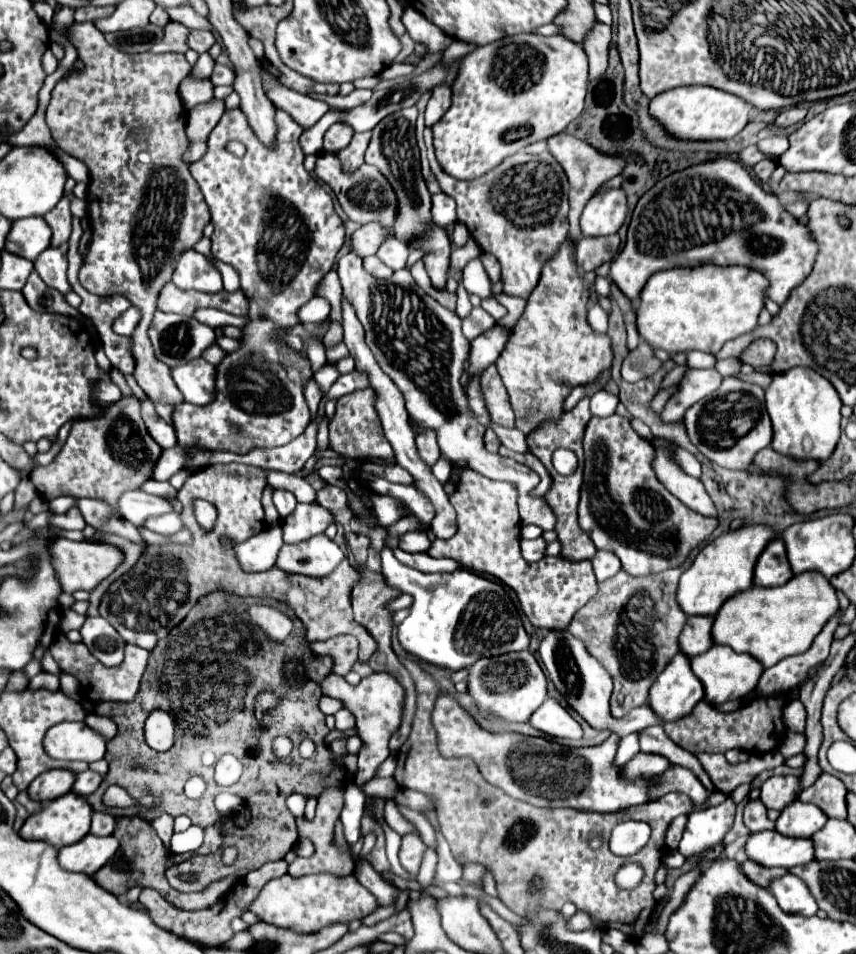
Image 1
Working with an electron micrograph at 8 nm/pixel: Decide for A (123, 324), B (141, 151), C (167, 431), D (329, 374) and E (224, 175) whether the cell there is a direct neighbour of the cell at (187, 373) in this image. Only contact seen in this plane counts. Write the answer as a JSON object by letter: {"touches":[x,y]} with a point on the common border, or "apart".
{"A":"apart","B":{"touches":[176,385]},"C":"apart","D":"apart","E":{"touches":[214,393]}}

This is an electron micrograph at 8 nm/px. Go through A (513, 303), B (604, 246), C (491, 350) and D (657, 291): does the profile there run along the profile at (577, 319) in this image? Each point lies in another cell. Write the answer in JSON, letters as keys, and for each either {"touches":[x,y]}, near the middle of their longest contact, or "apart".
{"A":{"touches":[518,319]},"B":{"touches":[576,260]},"C":{"touches":[504,346]},"D":"apart"}

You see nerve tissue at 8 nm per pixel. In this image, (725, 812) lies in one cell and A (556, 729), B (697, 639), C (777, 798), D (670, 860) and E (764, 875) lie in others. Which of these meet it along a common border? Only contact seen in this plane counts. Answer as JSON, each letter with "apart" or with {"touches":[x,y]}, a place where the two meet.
{"A":"apart","B":"apart","C":"apart","D":{"touches":[681,853]},"E":"apart"}

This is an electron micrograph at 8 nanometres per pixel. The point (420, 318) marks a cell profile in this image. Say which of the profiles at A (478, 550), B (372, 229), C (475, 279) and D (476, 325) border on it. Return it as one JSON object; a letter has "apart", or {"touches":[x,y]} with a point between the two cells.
{"A":{"touches":[505,482]},"B":{"touches":[357,253]},"C":"apart","D":{"touches":[463,333]}}

